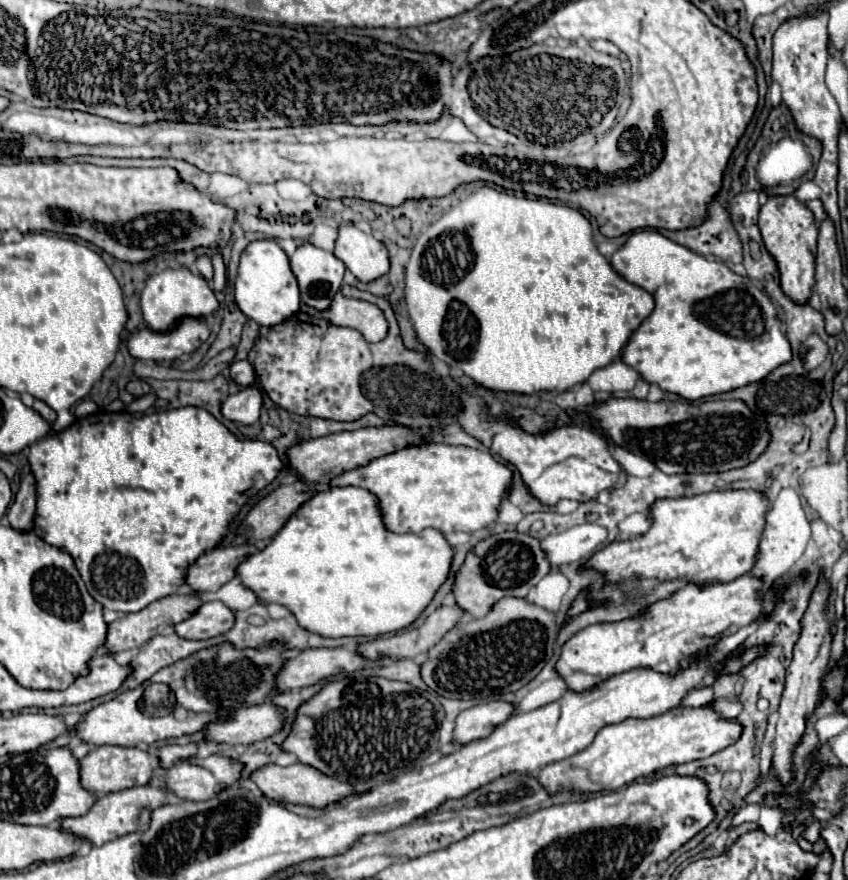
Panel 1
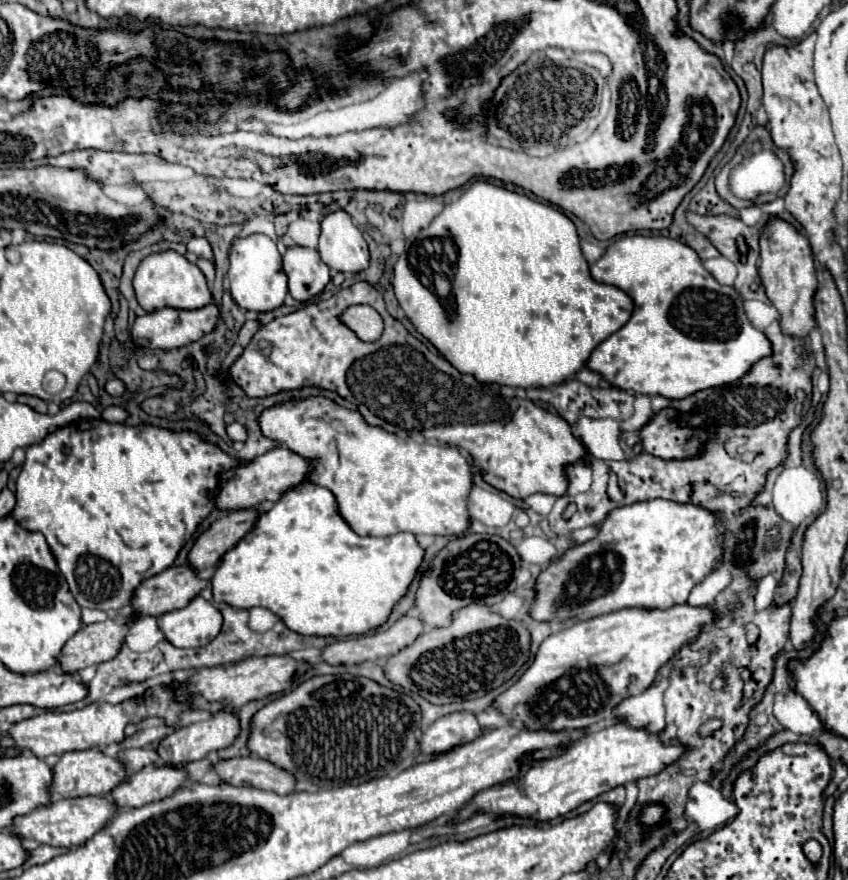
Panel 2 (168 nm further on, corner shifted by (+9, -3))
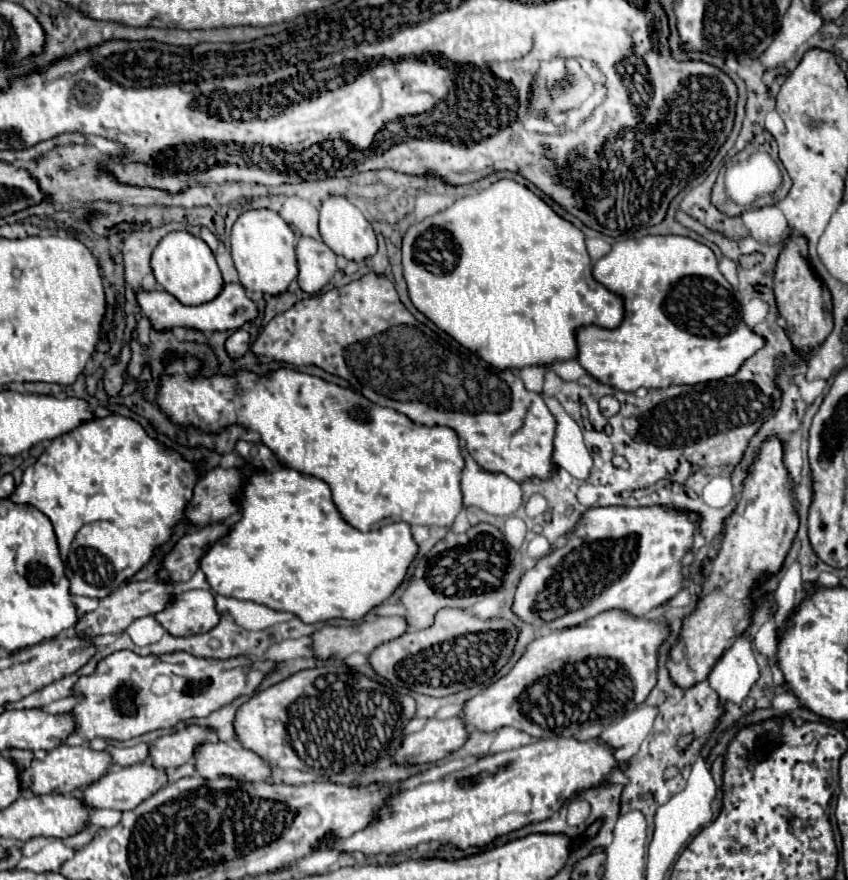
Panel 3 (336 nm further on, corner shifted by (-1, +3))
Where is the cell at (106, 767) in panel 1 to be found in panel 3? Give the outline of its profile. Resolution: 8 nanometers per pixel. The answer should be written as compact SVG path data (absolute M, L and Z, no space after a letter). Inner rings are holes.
M56 746L54 750L46 752L44 760L32 760L30 766L22 768L20 788L30 794L74 794L80 788L96 782L106 770L110 768L110 754L108 752L94 752L88 746Z

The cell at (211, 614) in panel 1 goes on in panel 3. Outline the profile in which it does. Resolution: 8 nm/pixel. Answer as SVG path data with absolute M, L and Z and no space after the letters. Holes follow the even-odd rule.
M188 590L174 596L154 618L172 636L192 636L212 630L220 614L214 610L214 596L210 590Z

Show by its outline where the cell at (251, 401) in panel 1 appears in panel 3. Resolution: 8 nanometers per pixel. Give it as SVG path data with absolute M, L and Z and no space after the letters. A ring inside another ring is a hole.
M238 440L236 452L248 466L254 468L254 472L244 482L238 496L242 512L240 520L232 524L230 532L222 536L222 540L214 542L200 560L200 570L206 574L214 594L236 600L252 600L278 612L292 612L306 624L316 624L330 618L360 620L400 586L418 552L406 522L386 524L376 532L360 532L340 516L326 482L282 466L264 444Z

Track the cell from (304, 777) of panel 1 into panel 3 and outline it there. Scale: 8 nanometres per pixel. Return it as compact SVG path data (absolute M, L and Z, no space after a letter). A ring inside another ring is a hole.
M204 742L194 750L196 772L210 780L218 776L238 778L240 782L270 780L270 766L254 752L230 742Z

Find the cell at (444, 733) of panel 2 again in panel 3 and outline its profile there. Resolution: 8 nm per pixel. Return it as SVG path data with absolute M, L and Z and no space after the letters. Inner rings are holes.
M460 718L430 720L420 732L404 736L400 748L394 754L394 762L400 766L438 762L462 748L466 740L468 732Z

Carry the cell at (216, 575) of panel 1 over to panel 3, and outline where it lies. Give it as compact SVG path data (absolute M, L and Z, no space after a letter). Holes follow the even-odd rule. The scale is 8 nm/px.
M146 580L146 582L124 584L118 590L110 592L106 598L98 600L98 608L94 612L88 612L88 614L80 616L76 626L74 626L74 630L78 632L80 638L86 638L86 640L88 638L96 638L100 634L120 634L136 618L142 618L142 616L148 616L148 614L156 614L158 610L162 610L162 606L166 606L166 602L170 602L172 596L174 596L172 594L172 584L168 584L168 582Z

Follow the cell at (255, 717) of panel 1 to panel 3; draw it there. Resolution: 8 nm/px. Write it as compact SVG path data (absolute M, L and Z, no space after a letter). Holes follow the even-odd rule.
M188 726L186 730L178 730L174 734L162 736L150 744L148 760L158 770L182 766L192 760L194 748L206 740L206 734L208 734L206 728Z

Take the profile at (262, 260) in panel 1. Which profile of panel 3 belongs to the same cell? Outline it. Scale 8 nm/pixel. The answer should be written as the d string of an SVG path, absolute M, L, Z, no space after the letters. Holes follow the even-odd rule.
M268 208L246 210L238 216L232 228L232 258L240 276L240 284L248 292L266 292L280 294L288 288L288 284L298 276L296 266L296 236L292 228L284 222L284 218Z

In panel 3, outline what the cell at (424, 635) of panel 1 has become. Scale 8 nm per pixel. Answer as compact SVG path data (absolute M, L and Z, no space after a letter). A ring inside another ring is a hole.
M388 616L388 618L374 618L374 620L364 620L360 624L352 624L352 626L322 626L320 630L316 630L312 634L312 652L318 660L344 660L354 652L362 652L362 654L370 654L376 646L380 646L382 642L390 642L398 636L402 636L408 630L406 620L402 616Z

